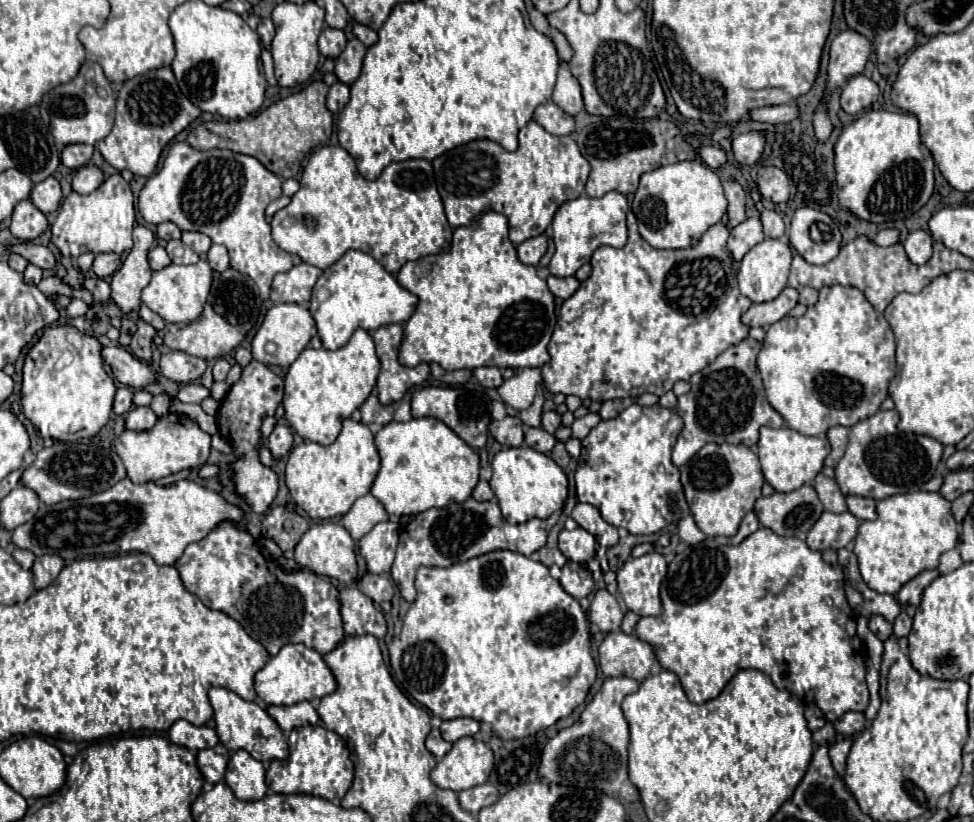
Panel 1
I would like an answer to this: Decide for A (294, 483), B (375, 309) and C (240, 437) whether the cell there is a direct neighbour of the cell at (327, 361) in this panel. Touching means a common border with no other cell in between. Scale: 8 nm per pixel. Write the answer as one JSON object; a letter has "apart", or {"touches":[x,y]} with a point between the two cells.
{"A":{"touches":[334,439]},"B":{"touches":[348,339]},"C":{"touches":[283,388]}}

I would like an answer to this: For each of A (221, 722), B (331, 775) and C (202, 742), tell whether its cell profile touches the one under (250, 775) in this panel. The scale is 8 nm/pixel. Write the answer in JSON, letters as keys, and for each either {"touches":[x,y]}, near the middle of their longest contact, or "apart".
{"A":{"touches":[250,754]},"B":{"touches":[265,778]},"C":"apart"}

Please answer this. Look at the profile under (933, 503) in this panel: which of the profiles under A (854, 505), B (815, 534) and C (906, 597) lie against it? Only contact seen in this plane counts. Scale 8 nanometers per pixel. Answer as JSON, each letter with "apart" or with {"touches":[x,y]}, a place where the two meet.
{"A":{"touches":[875,514]},"B":{"touches":[856,532]},"C":{"touches":[914,577]}}

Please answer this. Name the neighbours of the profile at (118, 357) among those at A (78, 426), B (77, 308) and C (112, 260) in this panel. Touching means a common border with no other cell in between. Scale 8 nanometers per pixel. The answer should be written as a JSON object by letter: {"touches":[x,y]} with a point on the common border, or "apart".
{"A":{"touches":[106,366]},"B":"apart","C":"apart"}

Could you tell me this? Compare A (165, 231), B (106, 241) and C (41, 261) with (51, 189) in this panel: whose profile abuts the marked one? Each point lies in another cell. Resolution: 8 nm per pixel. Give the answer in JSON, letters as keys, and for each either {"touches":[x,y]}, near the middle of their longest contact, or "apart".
{"A":"apart","B":{"touches":[58,207]},"C":"apart"}

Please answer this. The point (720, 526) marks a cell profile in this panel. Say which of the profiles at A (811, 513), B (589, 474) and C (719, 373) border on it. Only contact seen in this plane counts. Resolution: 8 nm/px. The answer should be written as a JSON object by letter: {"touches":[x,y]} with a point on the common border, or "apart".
{"A":{"touches":[755,500]},"B":{"touches":[683,492]},"C":{"touches":[717,443]}}

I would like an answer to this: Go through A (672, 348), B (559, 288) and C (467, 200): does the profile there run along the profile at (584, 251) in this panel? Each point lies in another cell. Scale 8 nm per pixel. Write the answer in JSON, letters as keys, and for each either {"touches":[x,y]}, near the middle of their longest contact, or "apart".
{"A":{"touches":[613,246]},"B":{"touches":[561,276]},"C":{"touches":[560,204]}}

